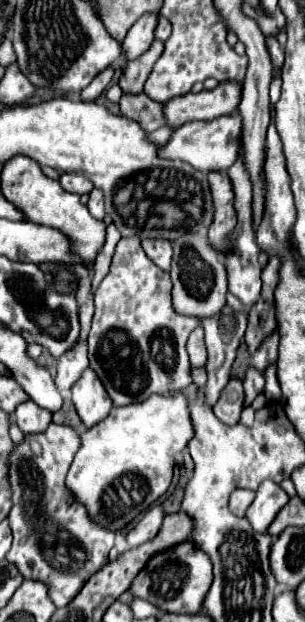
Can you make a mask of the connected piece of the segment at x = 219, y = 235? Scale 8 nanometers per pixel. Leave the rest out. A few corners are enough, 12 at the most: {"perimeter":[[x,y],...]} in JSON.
{"perimeter":[[207,173],[215,205],[209,243],[225,251],[237,225],[231,179]]}

